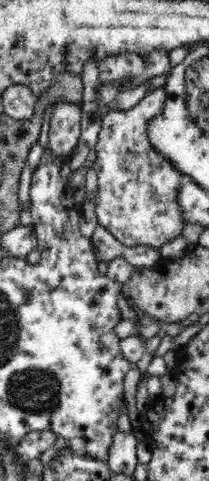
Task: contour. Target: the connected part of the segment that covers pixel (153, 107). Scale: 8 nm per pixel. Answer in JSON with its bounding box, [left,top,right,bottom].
[93,88,188,249]

